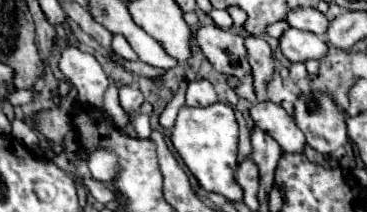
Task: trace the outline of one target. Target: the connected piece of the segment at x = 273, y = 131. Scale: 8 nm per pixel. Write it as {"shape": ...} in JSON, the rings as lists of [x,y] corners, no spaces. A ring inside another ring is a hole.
{"shape":[[[265,101],[265,103],[255,103],[251,107],[251,117],[255,125],[263,127],[265,133],[269,133],[285,153],[303,153],[305,151],[305,135],[301,129],[295,125],[295,121],[283,111],[283,107]]]}

